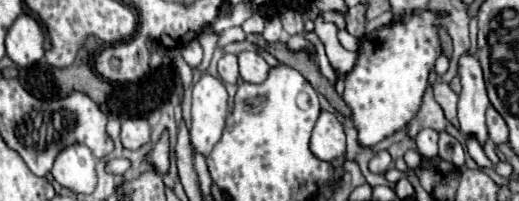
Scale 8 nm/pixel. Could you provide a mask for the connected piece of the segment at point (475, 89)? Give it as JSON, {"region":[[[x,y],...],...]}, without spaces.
{"region":[[[464,54],[460,58],[458,72],[462,80],[462,92],[460,92],[460,102],[458,102],[460,130],[462,134],[476,138],[478,144],[484,146],[488,140],[484,114],[486,114],[486,108],[490,106],[490,100],[486,96],[482,68],[474,56]]]}

